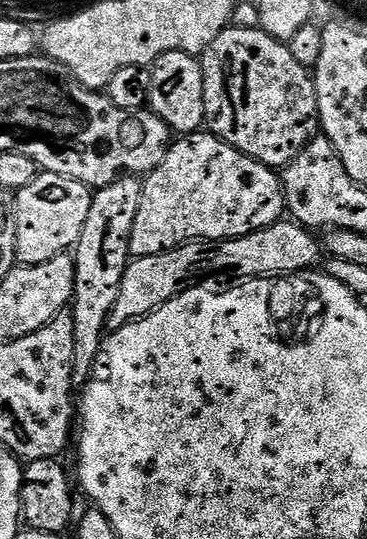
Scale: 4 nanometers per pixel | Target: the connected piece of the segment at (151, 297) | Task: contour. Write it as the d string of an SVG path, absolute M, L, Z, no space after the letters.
M279 221L270 227L248 233L235 239L211 239L185 243L162 255L131 258L116 297L116 305L110 314L110 331L119 331L124 325L134 323L151 315L156 309L168 305L180 293L205 284L205 279L217 275L235 275L235 280L264 279L296 275L298 271L308 271L319 266L324 251L313 239L311 232L297 221Z

